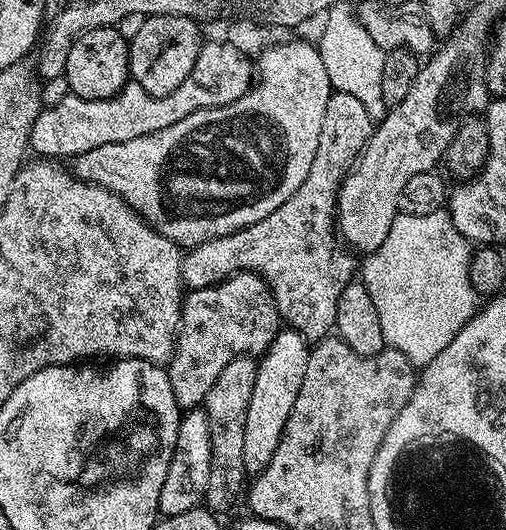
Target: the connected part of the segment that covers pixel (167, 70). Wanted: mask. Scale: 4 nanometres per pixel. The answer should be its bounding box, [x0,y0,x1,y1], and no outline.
[128,16,204,96]

